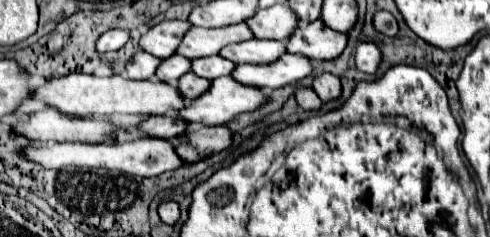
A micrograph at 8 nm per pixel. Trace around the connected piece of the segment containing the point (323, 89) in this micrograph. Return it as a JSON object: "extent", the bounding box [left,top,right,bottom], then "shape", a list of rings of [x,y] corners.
{"extent":[312,72,340,102],"shape":[[[324,72],[322,76],[316,76],[312,80],[312,88],[314,92],[320,96],[322,102],[328,102],[328,100],[334,100],[340,96],[340,78],[330,74],[330,72]]]}

